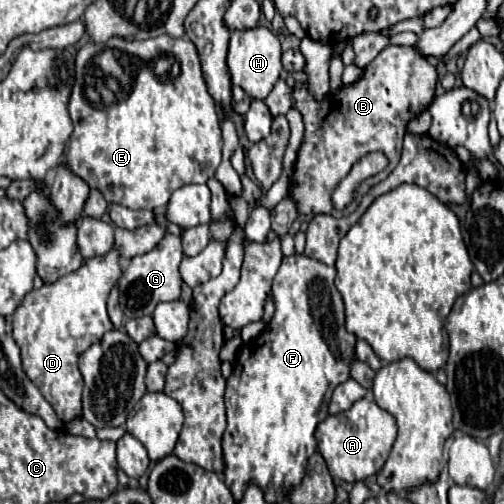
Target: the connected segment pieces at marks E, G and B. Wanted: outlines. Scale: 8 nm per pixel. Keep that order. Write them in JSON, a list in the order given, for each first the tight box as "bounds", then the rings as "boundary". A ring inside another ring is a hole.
[{"bounds":[63,36,221,210],"boundary":[[[159,36],[149,40],[123,40],[123,38],[111,38],[105,44],[91,44],[87,42],[79,54],[77,54],[77,74],[75,74],[75,86],[69,100],[69,114],[73,120],[73,134],[67,144],[67,152],[63,156],[63,162],[81,176],[91,188],[97,188],[107,202],[117,202],[121,206],[127,206],[131,210],[163,210],[171,198],[171,194],[187,184],[205,184],[221,164],[221,126],[217,118],[217,106],[213,96],[207,90],[201,62],[195,50],[195,44],[185,38],[171,38],[171,36]],[[105,48],[117,50],[133,60],[129,68],[129,84],[121,84],[115,76],[107,76],[99,70],[99,66],[93,66],[93,58],[99,56]],[[159,58],[175,58],[181,66],[181,74],[177,78],[171,78],[169,74],[157,76],[155,74],[155,62]]]},{"bounds":[119,234,183,318],"boundary":[[[165,234],[163,240],[149,252],[135,256],[123,276],[119,278],[119,306],[127,318],[139,318],[139,316],[151,316],[155,306],[159,302],[167,300],[179,300],[181,298],[181,274],[179,264],[183,258],[181,250],[181,238],[175,234]]]},{"bounds":[285,46,437,216],"boundary":[[[387,46],[369,66],[365,66],[363,76],[357,82],[341,86],[323,100],[315,100],[309,94],[305,72],[287,72],[285,82],[291,88],[293,106],[301,112],[305,124],[305,136],[297,150],[289,186],[289,196],[297,202],[299,214],[335,214],[331,194],[349,174],[353,164],[371,152],[383,152],[389,158],[387,168],[369,178],[363,192],[357,192],[357,198],[339,212],[339,216],[349,216],[359,206],[363,194],[397,166],[411,116],[419,116],[435,96],[437,70],[419,56],[413,46]]]}]

